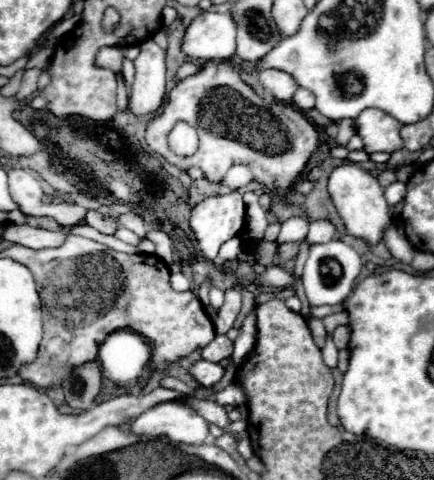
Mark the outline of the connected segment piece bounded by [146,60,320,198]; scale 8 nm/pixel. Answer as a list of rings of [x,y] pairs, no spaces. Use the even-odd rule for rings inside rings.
[[[206,60],[200,70],[180,80],[166,96],[158,114],[148,120],[146,142],[154,152],[164,156],[178,168],[198,166],[210,182],[222,182],[234,164],[252,168],[254,180],[284,198],[304,174],[304,168],[318,148],[316,126],[292,104],[282,104],[274,98],[258,96],[240,76],[240,66],[228,60]],[[176,122],[188,122],[200,136],[196,154],[180,158],[168,146],[168,132]]]

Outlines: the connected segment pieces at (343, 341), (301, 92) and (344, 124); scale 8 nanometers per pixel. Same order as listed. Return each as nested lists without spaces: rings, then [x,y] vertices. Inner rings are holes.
[[[338,326],[338,328],[332,332],[332,340],[334,340],[334,344],[336,344],[336,348],[338,348],[338,350],[348,348],[350,328],[348,328],[348,326]]]
[[[298,88],[296,94],[292,96],[292,104],[296,108],[300,108],[302,112],[306,112],[306,110],[314,108],[314,94],[310,90],[306,90],[306,88]]]
[[[344,118],[344,120],[340,120],[340,122],[338,122],[338,128],[340,128],[340,132],[338,132],[336,138],[340,138],[340,140],[346,142],[346,144],[348,144],[348,140],[356,134],[354,120],[352,120],[352,118]]]

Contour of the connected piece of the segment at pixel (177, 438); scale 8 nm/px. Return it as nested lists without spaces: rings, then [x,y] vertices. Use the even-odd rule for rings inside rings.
[[[160,402],[134,418],[130,430],[146,436],[168,436],[176,444],[204,444],[210,436],[208,422],[176,402]]]

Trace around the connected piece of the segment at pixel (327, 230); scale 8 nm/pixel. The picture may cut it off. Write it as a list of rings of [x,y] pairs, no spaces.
[[[318,220],[310,224],[310,232],[306,236],[308,244],[316,244],[316,242],[326,242],[332,240],[336,234],[336,228],[328,222],[328,220]]]

